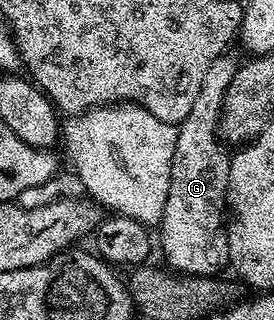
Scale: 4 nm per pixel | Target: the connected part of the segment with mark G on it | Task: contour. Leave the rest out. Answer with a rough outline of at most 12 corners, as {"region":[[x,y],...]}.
{"region":[[212,60],[178,126],[156,242],[180,274],[230,266],[231,151],[222,105],[238,75]]}

